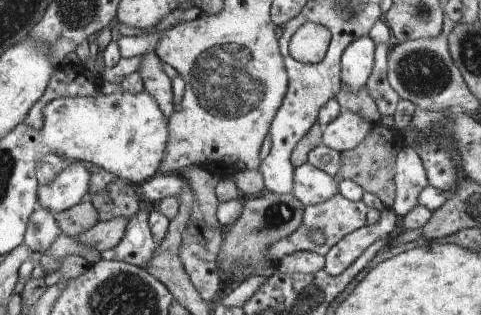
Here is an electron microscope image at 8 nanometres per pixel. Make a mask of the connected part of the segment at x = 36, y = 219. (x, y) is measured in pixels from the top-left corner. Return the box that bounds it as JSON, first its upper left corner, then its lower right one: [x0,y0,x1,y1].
[24,204,63,253]

